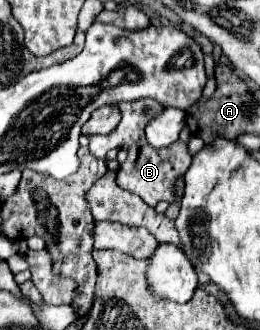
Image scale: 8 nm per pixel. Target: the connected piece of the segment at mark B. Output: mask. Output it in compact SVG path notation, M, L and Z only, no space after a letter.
M143 98L139 102L119 102L117 106L119 106L119 112L121 112L119 126L111 134L105 134L105 136L103 134L93 134L93 136L89 136L89 150L91 150L91 154L97 156L97 158L105 158L105 154L109 150L125 148L127 150L127 160L125 160L125 164L117 172L117 184L121 188L141 196L143 202L147 202L149 206L155 206L159 200L173 202L173 198L175 198L173 184L191 166L191 156L187 152L187 144L177 140L171 146L155 150L147 142L147 138L145 138L145 124L153 116L159 116L163 112L163 106L159 106L159 102L155 102L151 98Z

